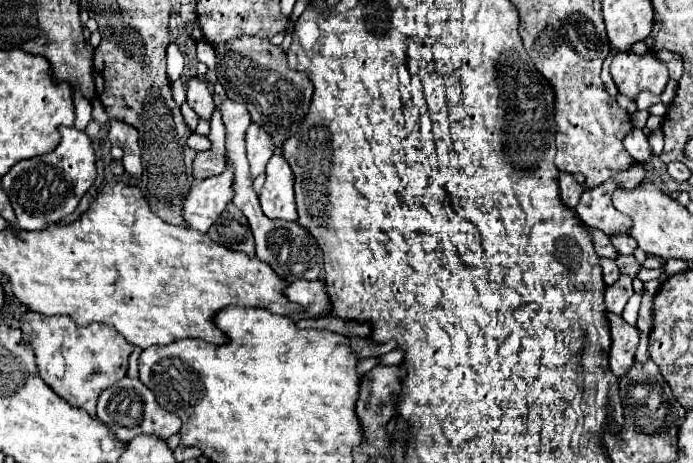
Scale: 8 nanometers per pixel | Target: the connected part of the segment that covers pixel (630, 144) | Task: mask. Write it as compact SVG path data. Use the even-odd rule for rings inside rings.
M631 129L629 135L623 139L623 145L637 163L647 163L653 157L649 141L641 129Z

